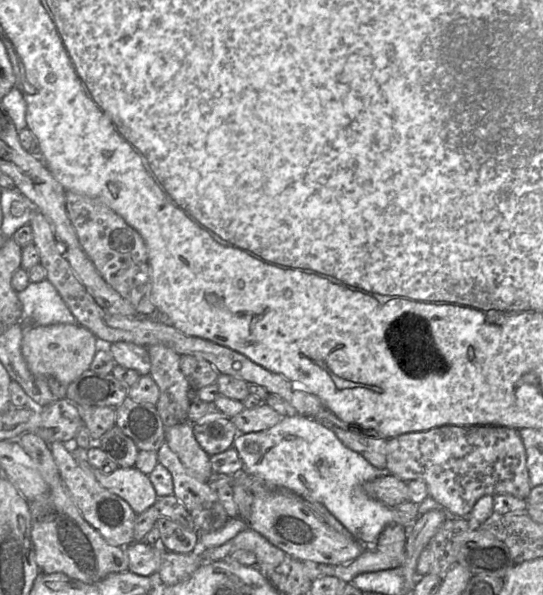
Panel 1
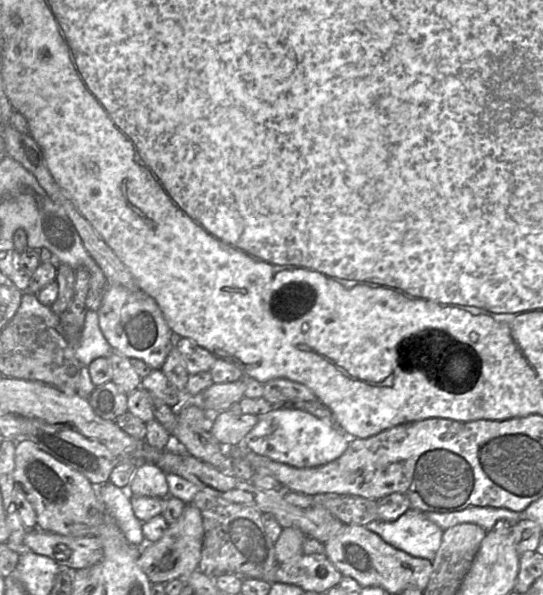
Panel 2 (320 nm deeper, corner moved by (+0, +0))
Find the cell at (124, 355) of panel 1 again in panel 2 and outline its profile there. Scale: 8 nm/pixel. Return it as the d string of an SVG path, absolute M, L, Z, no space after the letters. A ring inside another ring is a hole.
M108 285L97 315L99 328L115 352L140 359L152 369L161 370L175 343L175 335L151 296L143 291L132 292L123 286Z

